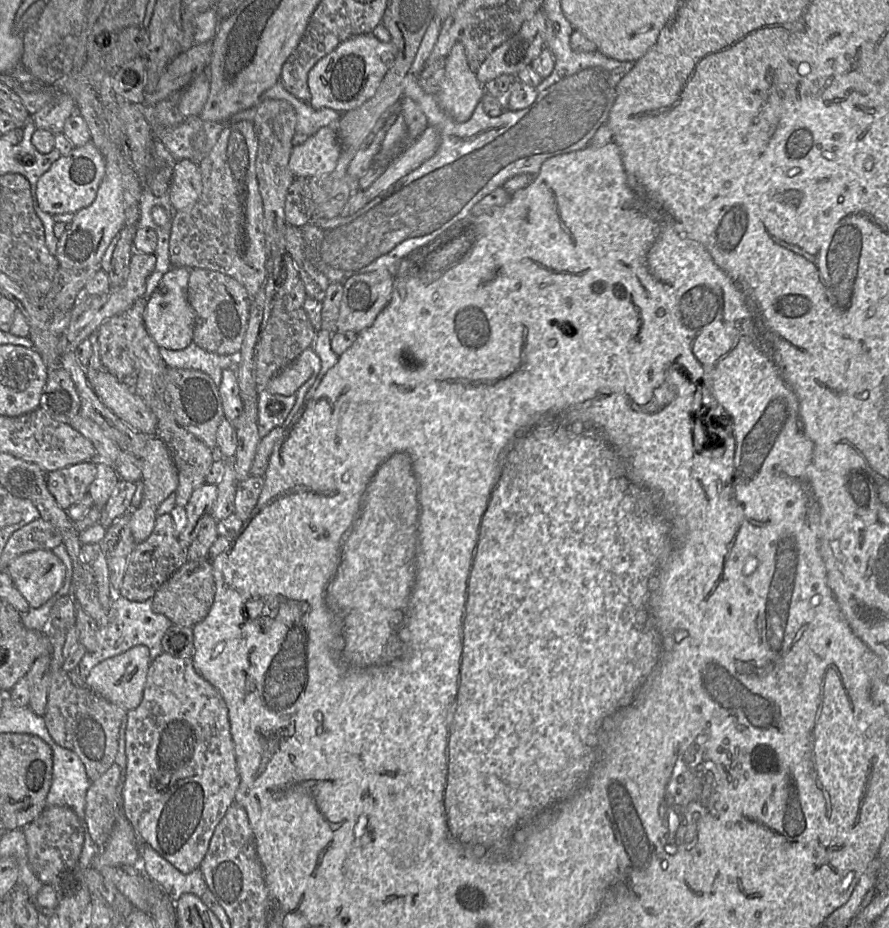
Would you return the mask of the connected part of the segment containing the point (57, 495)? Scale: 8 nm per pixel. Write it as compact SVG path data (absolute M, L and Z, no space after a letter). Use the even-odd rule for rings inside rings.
M86 461L46 473L47 488L58 505L67 510L88 494L97 474L96 463Z

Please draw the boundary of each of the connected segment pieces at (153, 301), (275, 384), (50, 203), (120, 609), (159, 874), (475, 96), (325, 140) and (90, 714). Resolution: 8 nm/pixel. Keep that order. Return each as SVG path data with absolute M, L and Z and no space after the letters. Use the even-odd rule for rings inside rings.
M172 267L146 301L143 323L159 348L183 350L193 341L194 312L187 299L189 272L187 268Z
M309 347L304 350L288 367L274 376L266 385L271 394L291 396L313 375L318 375L321 360Z
M90 141L81 147L75 147L65 156L61 155L50 166L36 184L35 200L39 208L48 214L75 214L93 203L104 174L104 157Z
M119 589L111 593L111 600L111 608L107 617L108 623L97 625L97 650L88 651L86 649L85 655L77 666L82 678L86 678L91 669L100 662L122 654L136 645L148 647L151 661L163 653L161 640L173 623L166 616L153 611L152 599L144 602L130 601L121 595Z
M142 843L140 851L140 868L154 883L160 886L169 898L176 902L185 893L201 898L207 889L200 868L183 874L164 859L149 844Z
M457 42L445 58L445 74L436 94L440 107L453 120L463 123L470 119L484 93L483 85L477 80L476 74L469 67L463 44Z
M322 127L305 143L293 147L289 169L295 178L323 176L336 168L340 153L336 130Z
M50 664L50 686L44 714L46 728L57 744L79 756L90 781L93 782L100 778L115 763L119 750L120 728L127 717L127 713L127 710L109 702L84 684L76 683L72 675L62 668L52 670Z

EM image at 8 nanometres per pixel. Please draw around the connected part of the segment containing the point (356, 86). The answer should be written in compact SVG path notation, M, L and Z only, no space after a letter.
M372 33L344 41L310 70L307 80L311 93L309 104L314 109L330 108L341 114L357 109L375 95L396 54L396 46L391 41L383 42Z

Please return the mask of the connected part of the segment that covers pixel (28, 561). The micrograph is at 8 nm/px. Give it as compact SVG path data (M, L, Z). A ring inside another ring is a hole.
M52 550L21 554L5 571L31 608L39 608L54 596L65 578L65 565Z

